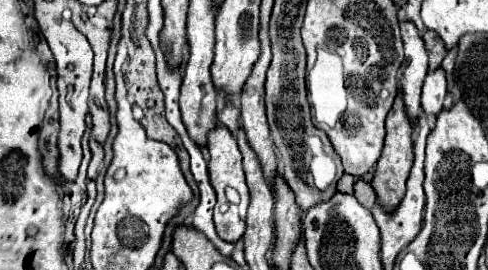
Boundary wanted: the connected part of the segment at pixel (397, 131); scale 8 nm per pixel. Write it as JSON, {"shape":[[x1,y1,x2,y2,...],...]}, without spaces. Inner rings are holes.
{"shape":[[401,93,397,95,395,99,395,105,391,107,389,115,387,115,387,137,385,137,385,147,383,147,383,153,381,153,381,159,375,167,375,173,373,173,373,189,377,193,377,203,383,207,385,213,393,213,395,207,399,207,399,201,403,199,403,193,405,193,405,181,409,177,409,169,413,165,413,127,411,127,411,121,407,119,405,115,405,107,403,107,403,99,401,99]]}

